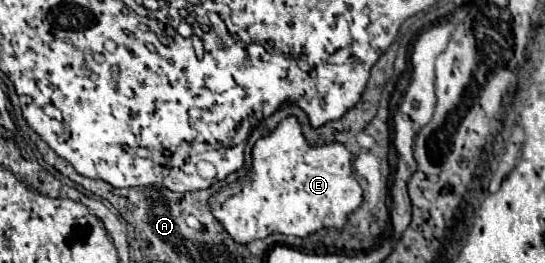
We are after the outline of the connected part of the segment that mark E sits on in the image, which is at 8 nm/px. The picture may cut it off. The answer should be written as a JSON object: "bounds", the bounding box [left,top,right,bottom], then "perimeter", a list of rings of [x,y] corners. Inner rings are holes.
{"bounds":[207,117,363,245],"perimeter":[[[297,117],[283,119],[275,127],[275,131],[257,139],[251,155],[253,155],[251,171],[237,183],[235,193],[227,195],[225,189],[219,189],[207,199],[207,205],[209,205],[211,213],[215,215],[215,219],[221,223],[225,233],[239,245],[249,245],[257,239],[265,239],[275,233],[307,237],[321,229],[339,229],[341,231],[347,225],[349,215],[363,201],[363,189],[357,183],[357,179],[353,177],[351,151],[343,143],[309,145]]]}

